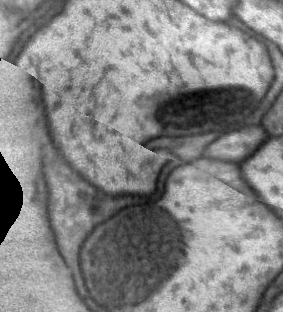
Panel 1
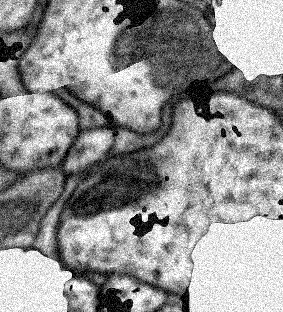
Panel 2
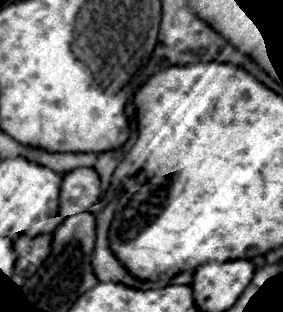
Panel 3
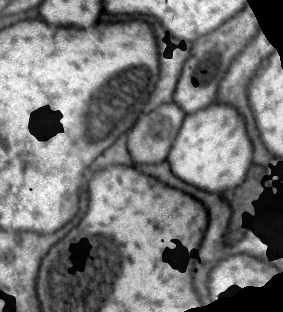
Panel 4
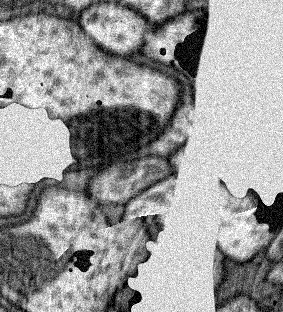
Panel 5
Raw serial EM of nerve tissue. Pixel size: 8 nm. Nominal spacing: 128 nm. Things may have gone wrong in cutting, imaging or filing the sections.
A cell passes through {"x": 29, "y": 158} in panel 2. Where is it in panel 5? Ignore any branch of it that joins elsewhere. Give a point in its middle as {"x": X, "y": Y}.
{"x": 246, "y": 219}

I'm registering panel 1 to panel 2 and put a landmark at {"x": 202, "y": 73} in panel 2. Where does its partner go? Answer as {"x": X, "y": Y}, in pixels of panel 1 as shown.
{"x": 119, "y": 223}

